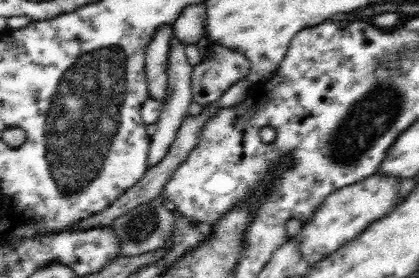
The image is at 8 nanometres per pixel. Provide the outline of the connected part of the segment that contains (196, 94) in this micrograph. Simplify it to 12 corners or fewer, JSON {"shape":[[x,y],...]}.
{"shape":[[212,42],[193,66],[193,99],[218,100],[248,79],[242,50]]}

